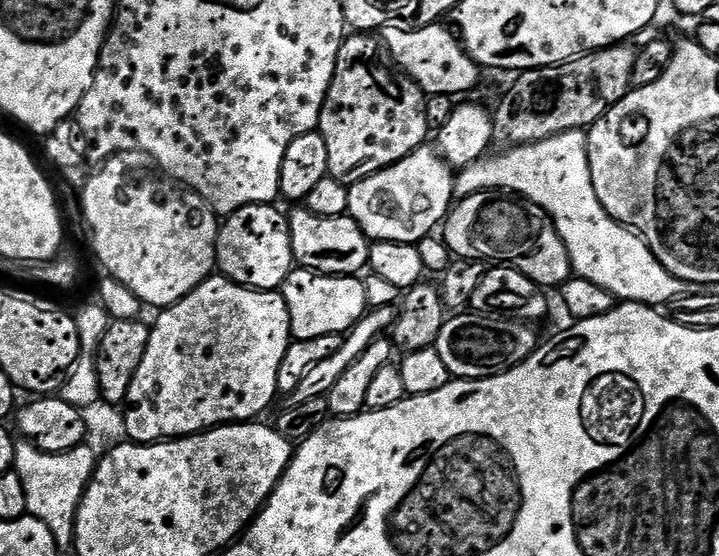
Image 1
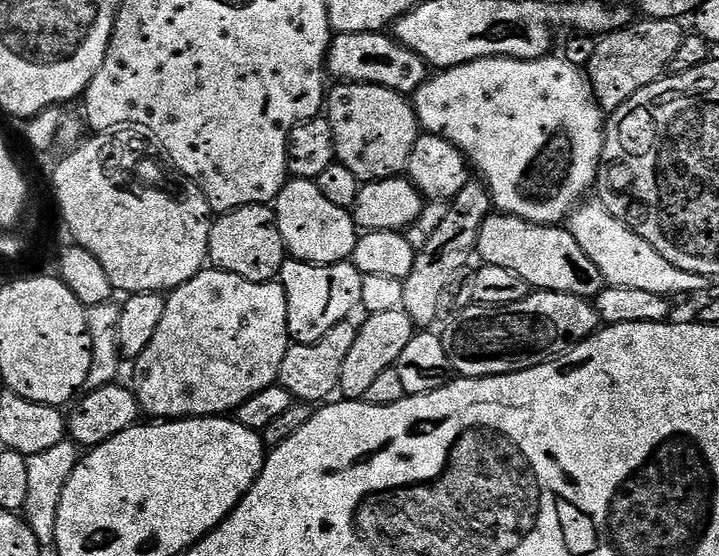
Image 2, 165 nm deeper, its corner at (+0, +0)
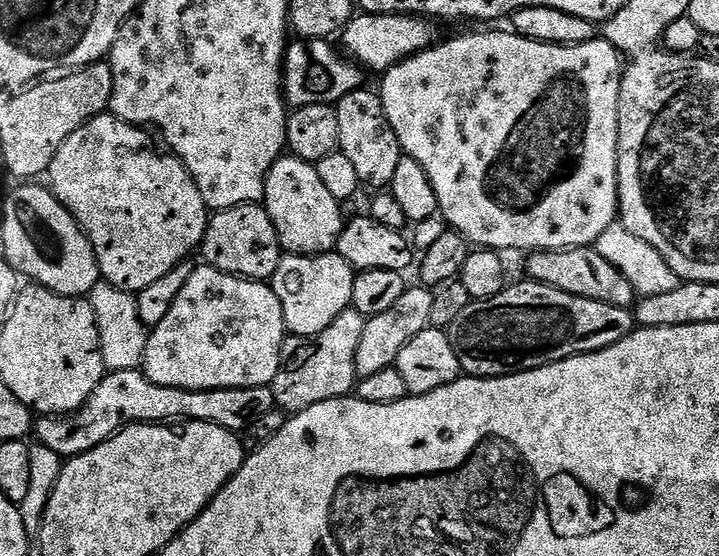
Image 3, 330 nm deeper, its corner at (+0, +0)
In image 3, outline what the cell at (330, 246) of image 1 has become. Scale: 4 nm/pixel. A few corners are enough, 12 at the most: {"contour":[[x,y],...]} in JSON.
{"contour":[[285,154],[264,183],[280,247],[322,256],[346,216],[316,165]]}

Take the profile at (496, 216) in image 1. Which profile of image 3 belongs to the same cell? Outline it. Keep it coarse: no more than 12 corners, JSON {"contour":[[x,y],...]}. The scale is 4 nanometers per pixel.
{"contour":[[595,247],[527,257],[529,277],[578,298],[631,309],[630,278]]}

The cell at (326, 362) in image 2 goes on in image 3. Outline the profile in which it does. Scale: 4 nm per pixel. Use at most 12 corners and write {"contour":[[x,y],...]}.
{"contour":[[365,319],[285,339],[270,385],[295,414],[353,395]]}

